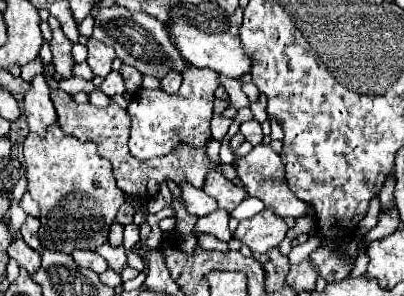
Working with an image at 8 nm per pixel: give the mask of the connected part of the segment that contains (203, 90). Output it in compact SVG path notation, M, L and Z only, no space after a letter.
M187 62L183 68L183 84L175 94L139 88L127 108L127 114L131 116L129 152L135 158L157 158L169 154L179 142L187 142L189 146L205 146L209 142L209 122L213 116L217 86L219 74L213 70L199 70Z

